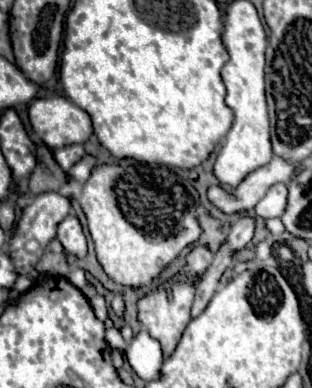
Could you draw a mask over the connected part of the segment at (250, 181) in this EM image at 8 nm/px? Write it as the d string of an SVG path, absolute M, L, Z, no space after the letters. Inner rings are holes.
M272 158L266 166L250 172L236 188L210 186L208 200L228 216L244 214L258 204L258 200L264 196L264 192L268 192L272 184L290 182L292 172L292 164L284 164L280 158Z

